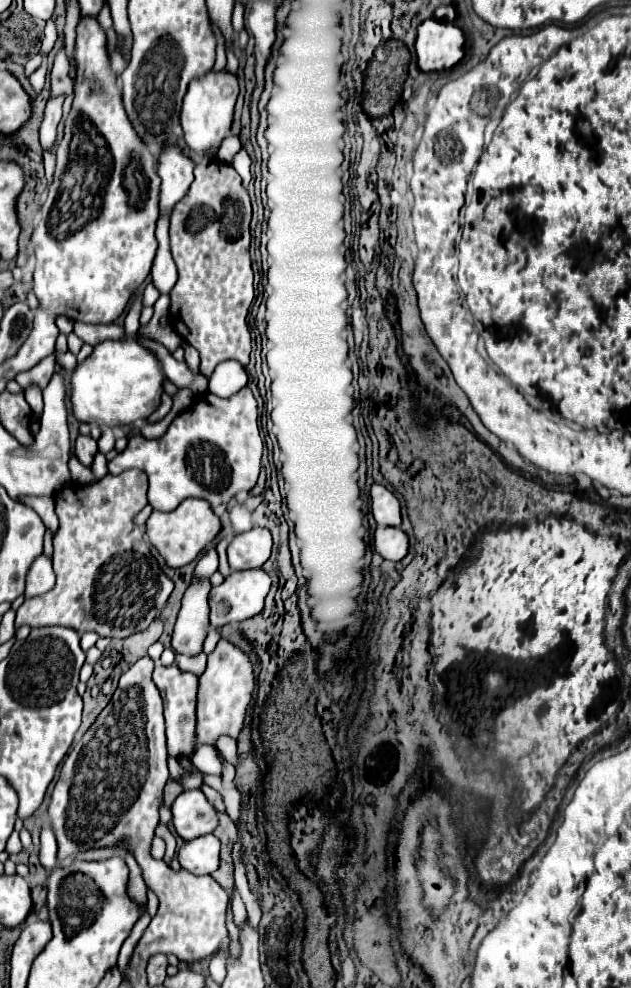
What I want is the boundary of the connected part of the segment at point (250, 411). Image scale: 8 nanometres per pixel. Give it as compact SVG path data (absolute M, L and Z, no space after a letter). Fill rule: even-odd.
M249 387L241 389L229 399L215 397L213 393L206 391L203 395L197 395L193 407L189 407L173 419L167 433L159 439L147 441L141 435L129 437L129 445L125 451L121 451L115 459L107 463L109 473L117 475L127 469L141 469L149 477L149 505L159 511L171 511L187 497L201 497L207 499L213 507L229 503L241 489L251 489L257 483L259 469L261 469L261 453L263 453L263 441L259 435L259 423L257 423L257 401Z

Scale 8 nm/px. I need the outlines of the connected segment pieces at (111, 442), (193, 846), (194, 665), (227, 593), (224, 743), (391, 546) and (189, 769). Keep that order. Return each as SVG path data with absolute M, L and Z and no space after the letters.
M105 425L105 427L101 427L101 431L103 431L103 435L101 435L101 439L97 441L97 443L99 443L99 449L101 449L103 453L109 453L109 451L115 447L115 433L113 433L113 427Z
M203 835L199 839L187 841L177 859L181 867L191 871L193 875L209 875L219 867L219 839L215 835Z
M203 651L195 653L195 655L177 653L177 667L185 669L185 671L191 671L193 675L199 675L201 669L205 669L205 661L207 661L207 655Z
M259 567L259 569L247 569L231 573L219 587L211 589L209 595L209 623L217 629L221 629L227 623L241 623L265 607L265 597L271 589L271 577Z
M221 736L217 741L217 748L222 753L224 758L231 762L231 764L236 768L239 765L239 759L237 754L237 744L236 742L227 736Z
M377 527L373 541L375 551L389 561L401 561L409 551L409 537L399 527Z
M187 753L187 755L181 755L179 759L179 765L183 767L183 777L177 779L177 783L183 787L183 789L199 789L205 781L203 781L203 773L193 765L193 753Z

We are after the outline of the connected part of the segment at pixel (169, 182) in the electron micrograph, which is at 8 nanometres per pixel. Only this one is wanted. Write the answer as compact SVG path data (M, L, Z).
M165 147L159 155L159 213L171 215L175 205L185 197L193 183L193 161L179 147Z

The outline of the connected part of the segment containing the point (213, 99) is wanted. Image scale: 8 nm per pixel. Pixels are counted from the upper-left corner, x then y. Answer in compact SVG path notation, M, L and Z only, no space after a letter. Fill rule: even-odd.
M211 71L205 79L193 81L189 85L189 91L185 95L185 103L181 109L181 127L185 133L185 143L201 155L205 161L213 161L223 143L223 139L231 133L231 123L233 123L233 107L235 99L239 95L239 85L237 77L229 75L225 71L215 73ZM213 149L213 153L209 153Z

